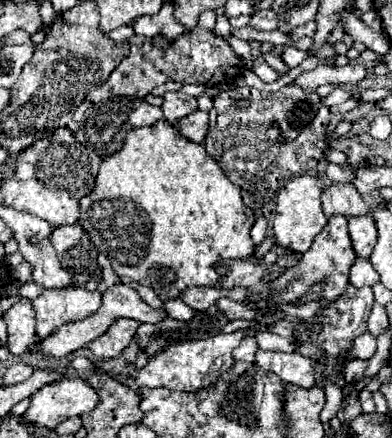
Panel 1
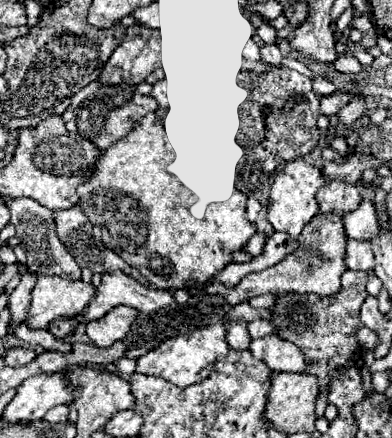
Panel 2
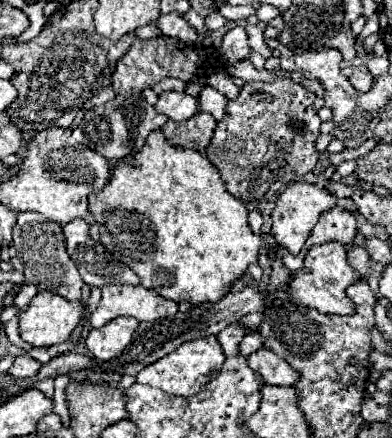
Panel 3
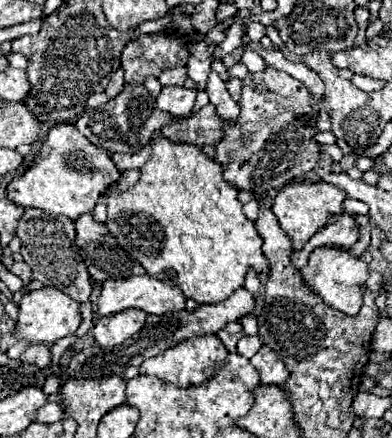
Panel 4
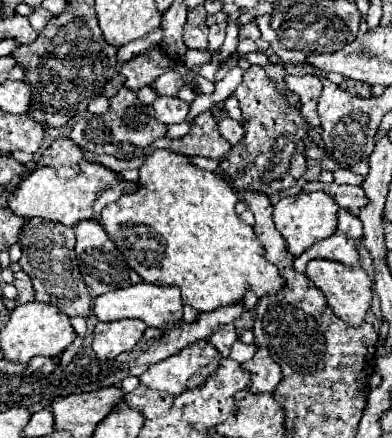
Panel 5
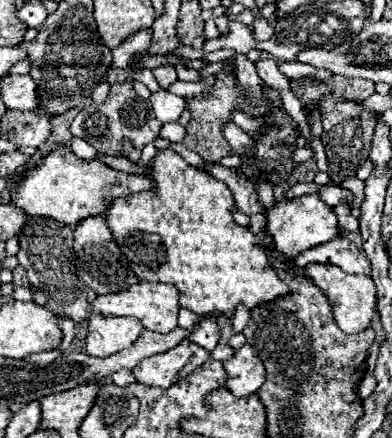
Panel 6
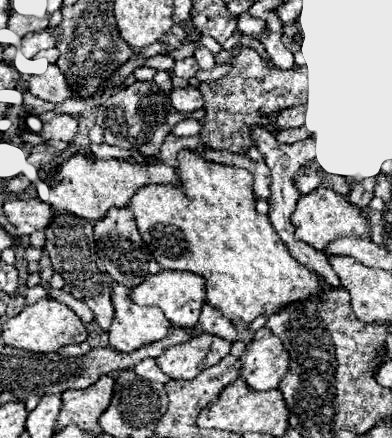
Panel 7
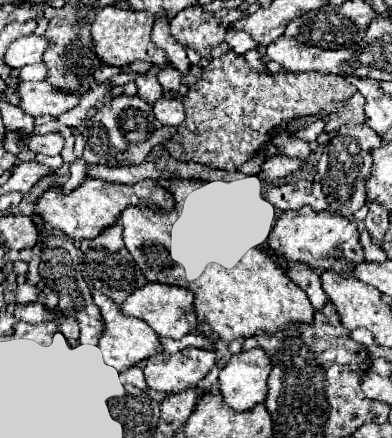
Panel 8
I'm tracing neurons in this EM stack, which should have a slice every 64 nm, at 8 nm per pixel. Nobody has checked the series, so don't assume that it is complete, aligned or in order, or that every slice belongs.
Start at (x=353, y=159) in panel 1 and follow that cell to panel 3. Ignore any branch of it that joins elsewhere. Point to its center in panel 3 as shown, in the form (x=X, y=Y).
(x=388, y=166)

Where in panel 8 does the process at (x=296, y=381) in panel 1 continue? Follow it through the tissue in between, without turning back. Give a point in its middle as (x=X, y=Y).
(x=243, y=383)

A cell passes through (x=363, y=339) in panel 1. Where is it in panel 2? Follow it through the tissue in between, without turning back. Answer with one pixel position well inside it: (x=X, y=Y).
(x=367, y=338)

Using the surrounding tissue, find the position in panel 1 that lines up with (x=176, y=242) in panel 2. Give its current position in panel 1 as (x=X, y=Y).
(x=182, y=257)

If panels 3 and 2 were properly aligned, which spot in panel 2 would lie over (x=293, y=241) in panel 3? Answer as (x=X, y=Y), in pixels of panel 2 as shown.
(x=291, y=226)

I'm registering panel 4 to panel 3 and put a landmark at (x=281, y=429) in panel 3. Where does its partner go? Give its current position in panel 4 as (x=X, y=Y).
(x=280, y=425)

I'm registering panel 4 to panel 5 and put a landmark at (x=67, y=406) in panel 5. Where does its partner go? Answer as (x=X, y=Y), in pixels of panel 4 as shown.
(x=70, y=395)

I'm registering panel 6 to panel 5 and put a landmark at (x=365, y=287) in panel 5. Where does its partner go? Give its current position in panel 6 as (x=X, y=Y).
(x=363, y=286)

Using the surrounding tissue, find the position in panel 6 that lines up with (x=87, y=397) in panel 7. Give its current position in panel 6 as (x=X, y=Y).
(x=64, y=405)

